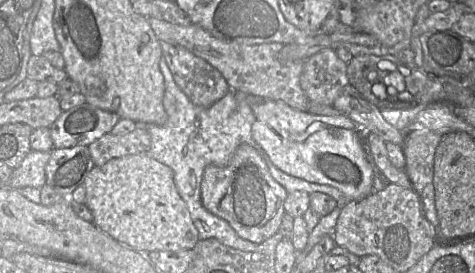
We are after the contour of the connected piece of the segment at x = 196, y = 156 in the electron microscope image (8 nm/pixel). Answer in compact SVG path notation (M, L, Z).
M163 57L160 59L159 69L164 78L163 106L168 119L163 125L139 124L146 128L151 139L146 154L172 169L177 191L188 208L200 240L215 238L234 249L244 252L254 251L258 244L241 238L227 221L205 209L201 202L201 183L207 165L225 166L239 145L244 143L255 145L251 136L255 121L252 108L255 102L262 99L230 89L211 107L199 107L194 105L177 86Z

